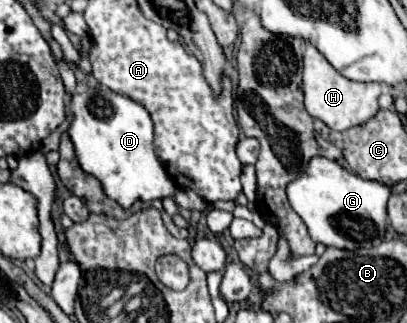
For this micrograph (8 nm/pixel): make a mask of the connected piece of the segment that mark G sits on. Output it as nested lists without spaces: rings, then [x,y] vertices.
[[[314,157],[308,163],[306,175],[300,175],[286,187],[290,207],[302,217],[314,243],[338,249],[358,249],[358,247],[378,247],[386,233],[386,203],[390,197],[390,187],[362,179],[346,171],[340,163]]]

